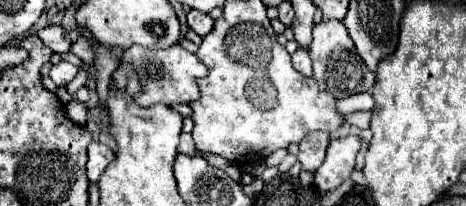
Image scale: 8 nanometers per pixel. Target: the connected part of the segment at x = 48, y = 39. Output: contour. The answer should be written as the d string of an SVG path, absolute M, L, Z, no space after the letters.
M47 26L47 28L39 30L39 38L43 40L43 44L47 48L51 48L57 54L69 52L71 40L69 40L69 34L61 26Z

